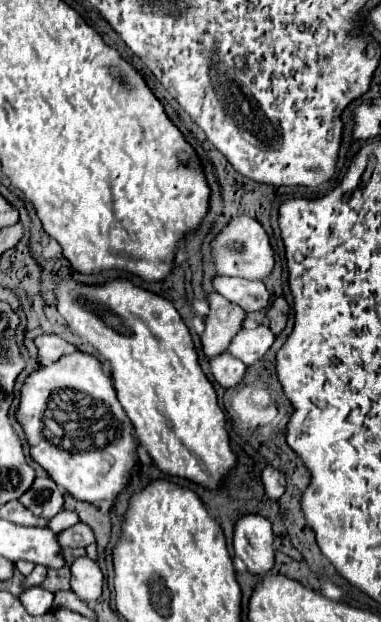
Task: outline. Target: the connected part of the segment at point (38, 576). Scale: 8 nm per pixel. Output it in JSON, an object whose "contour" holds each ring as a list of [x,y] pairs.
{"contour":[[[36,566],[36,568],[32,570],[32,574],[28,574],[28,576],[24,578],[24,588],[28,589],[30,586],[40,586],[40,584],[44,582],[44,578],[46,578],[46,568],[44,568],[44,566]]]}

